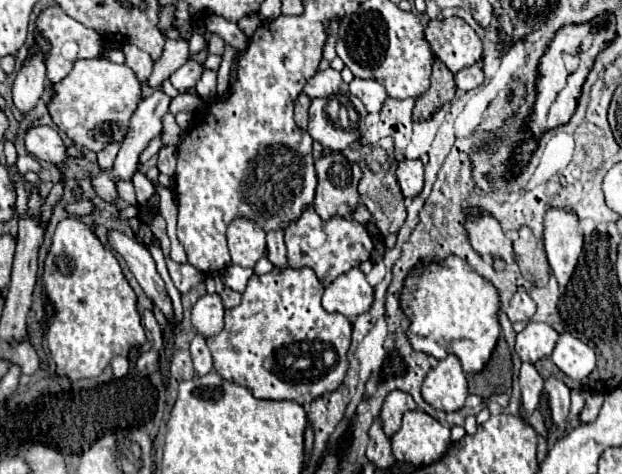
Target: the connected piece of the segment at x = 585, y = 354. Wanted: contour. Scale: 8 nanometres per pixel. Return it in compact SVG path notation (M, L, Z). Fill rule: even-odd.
M562 333L550 359L574 381L582 381L596 367L596 355L592 347L584 345L570 333Z

